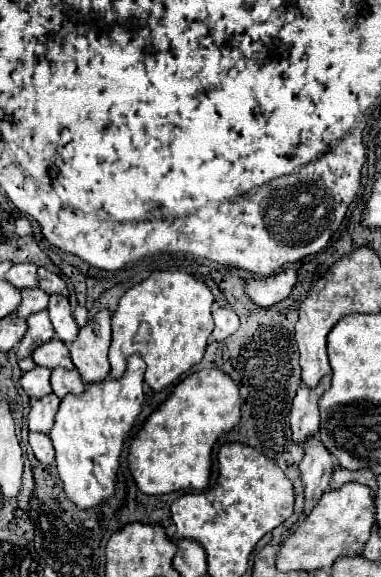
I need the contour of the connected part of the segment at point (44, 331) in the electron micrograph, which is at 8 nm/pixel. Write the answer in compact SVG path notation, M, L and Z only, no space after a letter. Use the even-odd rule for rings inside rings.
M39 311L39 313L31 315L31 317L27 319L27 325L29 325L29 329L27 329L25 337L21 339L21 343L17 345L17 357L19 357L19 359L31 357L33 351L35 351L39 345L43 345L45 341L51 341L53 335L55 335L47 311Z

